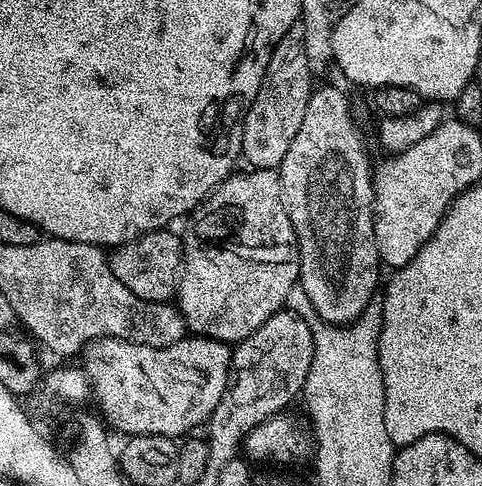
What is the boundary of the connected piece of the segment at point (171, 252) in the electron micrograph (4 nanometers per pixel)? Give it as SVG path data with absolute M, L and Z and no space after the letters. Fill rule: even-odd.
M170 228L153 230L109 251L112 274L120 284L132 288L142 302L170 302L175 297L182 273L182 239L172 231Z

